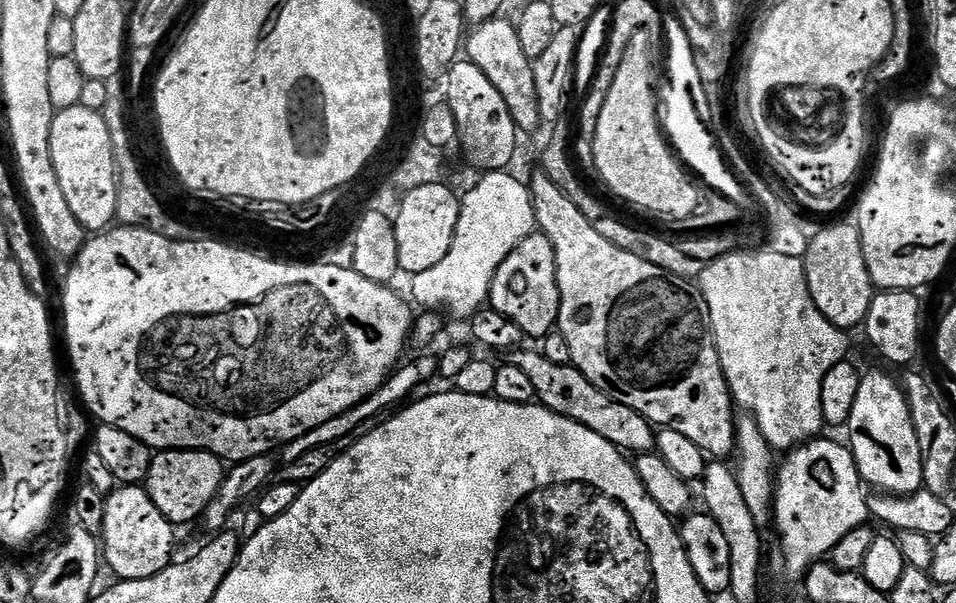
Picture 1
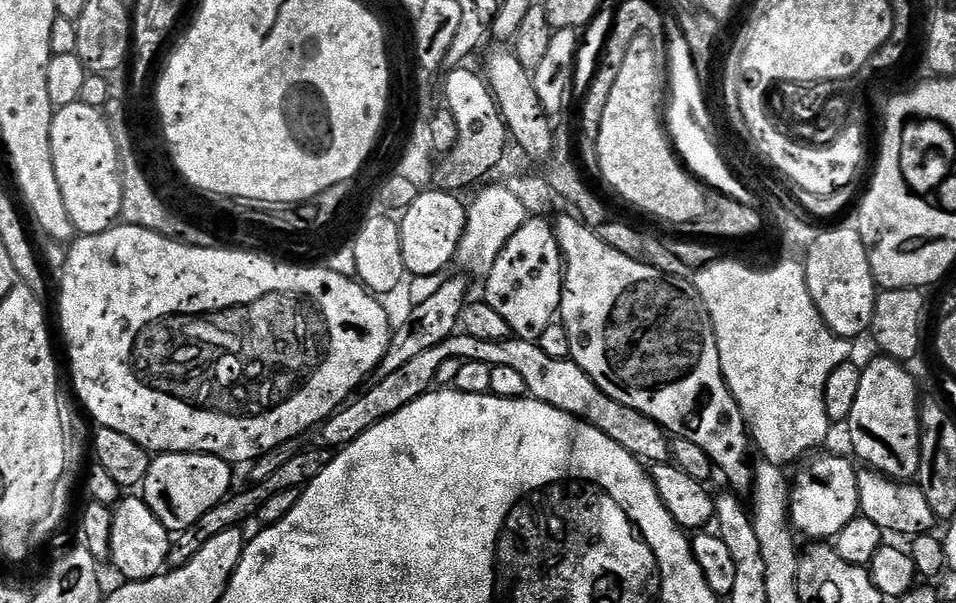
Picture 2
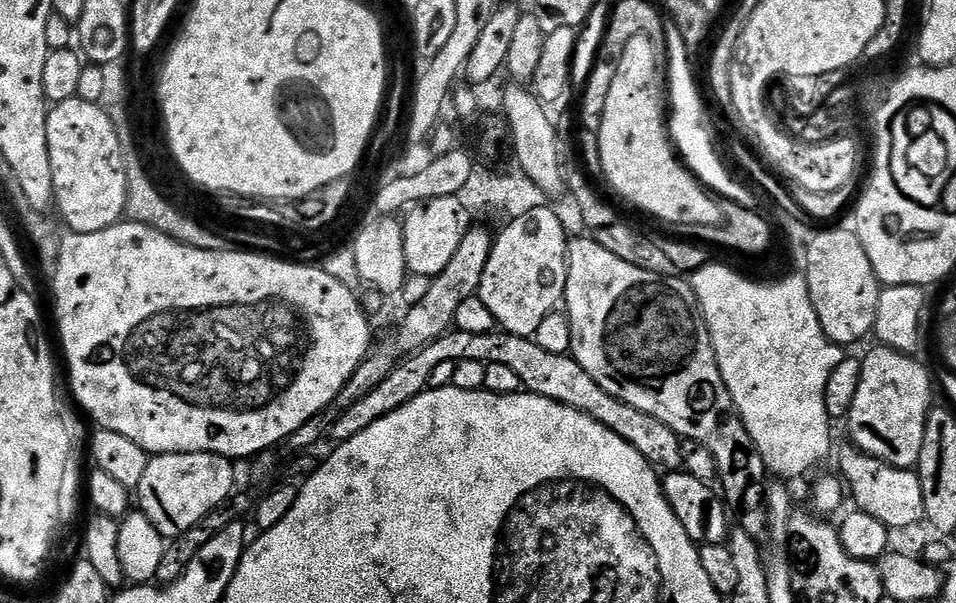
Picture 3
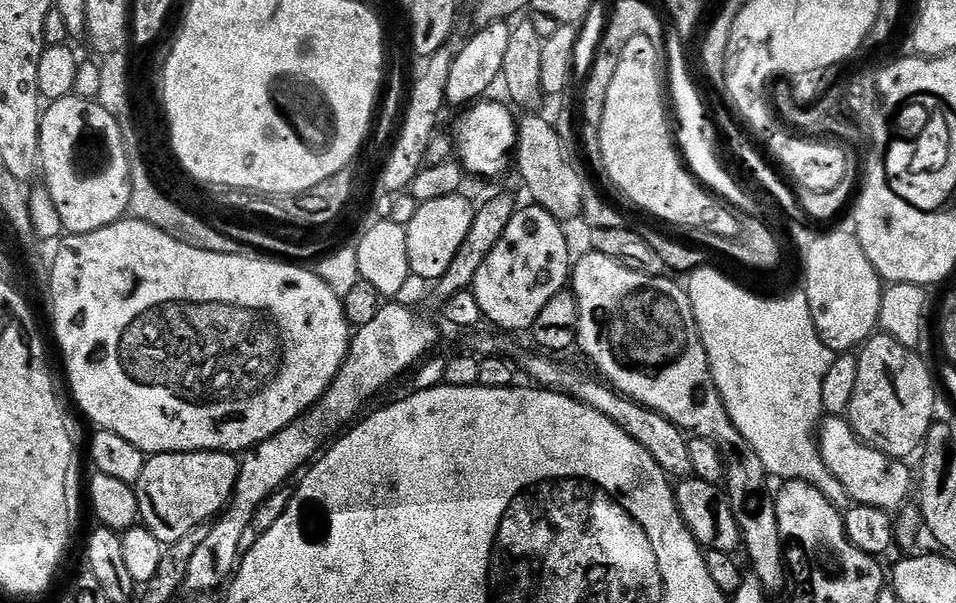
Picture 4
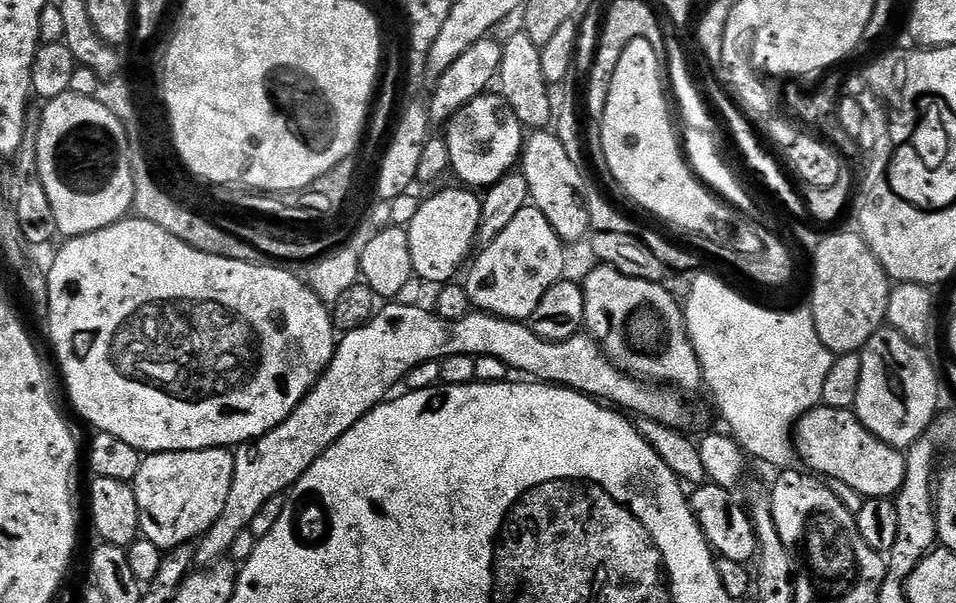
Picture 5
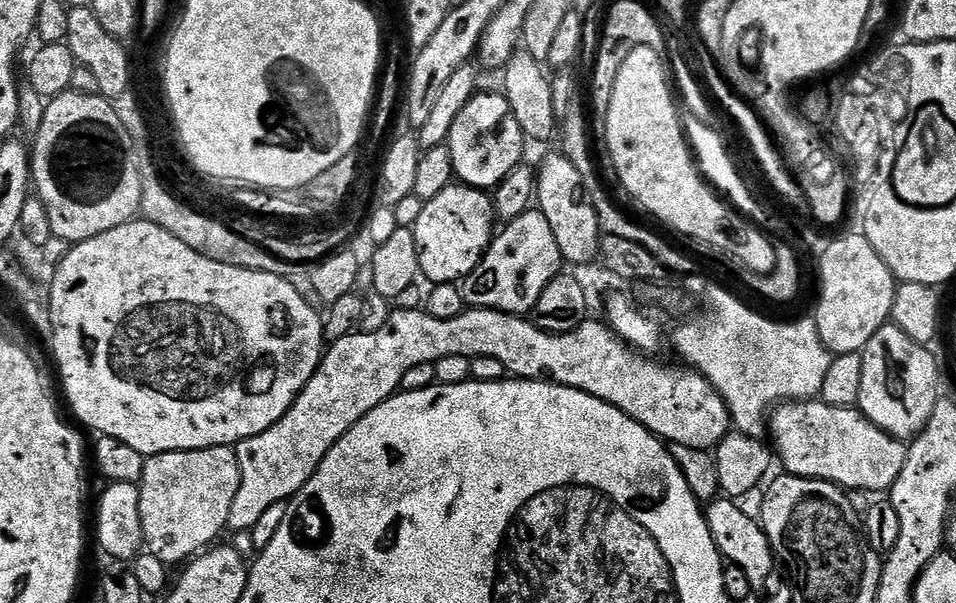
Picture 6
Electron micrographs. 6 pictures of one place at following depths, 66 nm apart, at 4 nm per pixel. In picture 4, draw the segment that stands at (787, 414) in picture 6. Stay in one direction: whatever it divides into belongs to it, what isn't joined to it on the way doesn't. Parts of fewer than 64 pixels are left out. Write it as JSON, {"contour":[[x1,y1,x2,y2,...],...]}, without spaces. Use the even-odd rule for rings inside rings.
{"contour":[[825,419,818,429,818,441,821,457,829,473,842,482,855,503,881,508,890,513,903,509,909,503,908,495,914,492,913,469,911,472,904,460,893,460,877,448,871,448,852,429,847,419]]}

